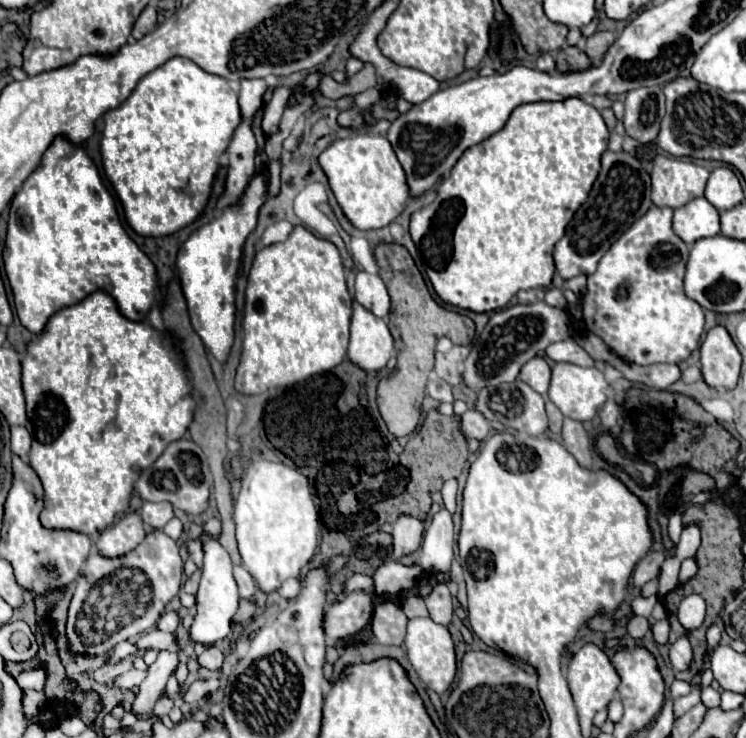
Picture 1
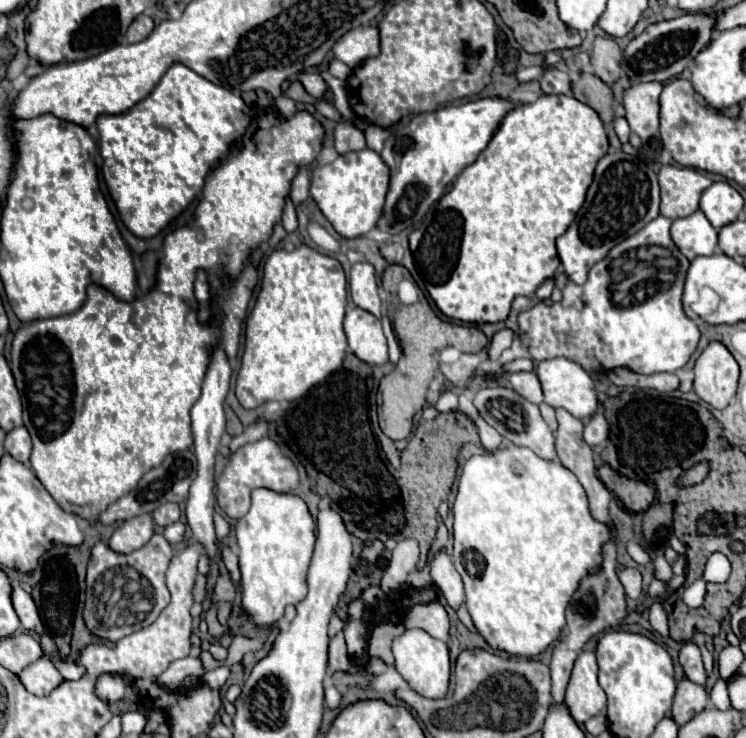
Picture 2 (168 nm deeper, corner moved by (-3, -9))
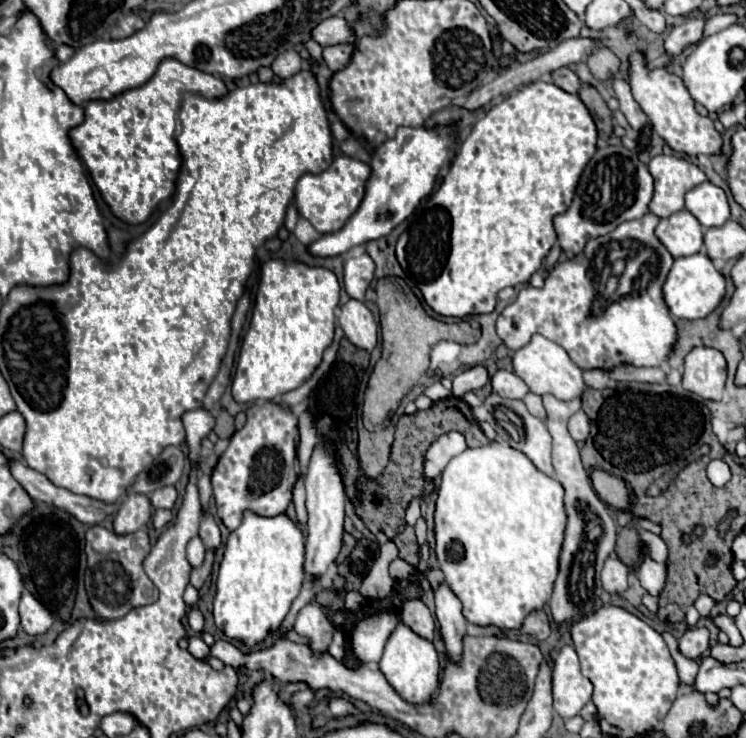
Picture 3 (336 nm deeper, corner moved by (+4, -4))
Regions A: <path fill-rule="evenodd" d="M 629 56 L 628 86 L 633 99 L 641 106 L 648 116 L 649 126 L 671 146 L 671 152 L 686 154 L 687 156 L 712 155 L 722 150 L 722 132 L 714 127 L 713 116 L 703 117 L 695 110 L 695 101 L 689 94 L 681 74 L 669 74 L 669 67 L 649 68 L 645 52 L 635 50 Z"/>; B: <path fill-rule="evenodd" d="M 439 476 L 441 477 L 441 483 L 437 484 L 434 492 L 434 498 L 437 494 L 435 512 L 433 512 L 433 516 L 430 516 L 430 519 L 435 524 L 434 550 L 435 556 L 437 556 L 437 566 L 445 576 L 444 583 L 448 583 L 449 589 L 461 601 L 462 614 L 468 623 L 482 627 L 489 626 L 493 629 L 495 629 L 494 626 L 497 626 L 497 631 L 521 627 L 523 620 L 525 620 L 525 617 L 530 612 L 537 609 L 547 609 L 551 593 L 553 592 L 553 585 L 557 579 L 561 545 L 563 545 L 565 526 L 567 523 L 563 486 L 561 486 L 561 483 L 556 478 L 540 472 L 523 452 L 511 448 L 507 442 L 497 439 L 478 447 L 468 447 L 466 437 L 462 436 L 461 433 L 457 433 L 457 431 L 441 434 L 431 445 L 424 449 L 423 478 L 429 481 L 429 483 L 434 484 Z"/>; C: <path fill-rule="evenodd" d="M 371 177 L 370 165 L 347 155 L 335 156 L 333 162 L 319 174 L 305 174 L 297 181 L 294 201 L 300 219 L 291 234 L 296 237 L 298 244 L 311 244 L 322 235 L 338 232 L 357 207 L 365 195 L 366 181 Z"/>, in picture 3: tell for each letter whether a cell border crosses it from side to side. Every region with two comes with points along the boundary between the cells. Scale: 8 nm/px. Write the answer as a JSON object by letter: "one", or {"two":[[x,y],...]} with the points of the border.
{"A":"one","B":{"two":[[467,447],[455,455],[442,468],[440,475]]},"C":{"two":[[300,216],[304,217],[322,234]]}}

